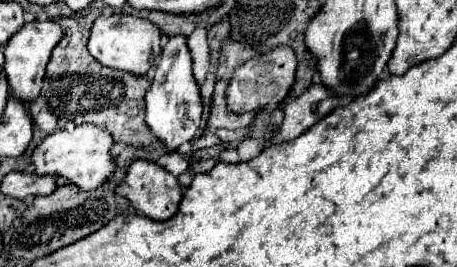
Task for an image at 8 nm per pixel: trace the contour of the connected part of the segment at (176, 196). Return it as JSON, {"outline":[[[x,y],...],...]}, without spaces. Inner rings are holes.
{"outline":[[[136,159],[128,167],[126,179],[116,187],[116,191],[120,195],[124,195],[138,213],[142,213],[154,221],[172,219],[180,207],[180,201],[182,201],[182,189],[180,189],[178,179],[172,173],[168,173],[164,167],[160,167],[152,161],[144,161],[144,159]]]}

